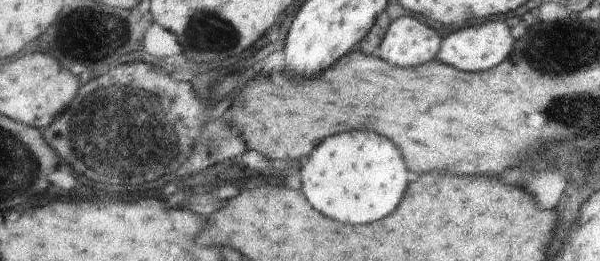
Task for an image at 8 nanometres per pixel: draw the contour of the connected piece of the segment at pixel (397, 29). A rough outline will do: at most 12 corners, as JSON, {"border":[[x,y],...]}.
{"border":[[417,17],[391,21],[379,57],[397,67],[436,58],[441,39]]}

